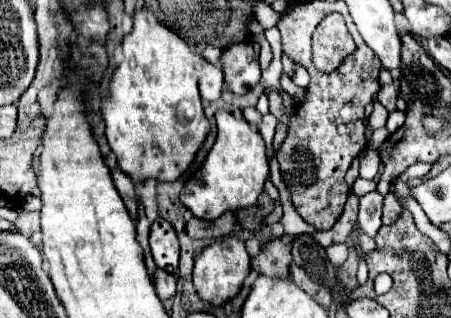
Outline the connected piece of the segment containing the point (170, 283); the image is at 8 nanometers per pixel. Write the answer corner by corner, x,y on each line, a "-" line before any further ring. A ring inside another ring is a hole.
154,271
154,287
160,299
168,299
176,293
176,281
178,275
176,273
166,273
166,271

